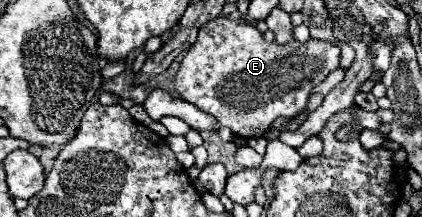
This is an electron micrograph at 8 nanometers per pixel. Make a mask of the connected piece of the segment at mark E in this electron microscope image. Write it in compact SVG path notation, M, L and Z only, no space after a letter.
M217 17L199 27L199 37L181 61L174 84L181 99L211 113L217 119L219 127L229 127L233 135L251 139L263 137L263 133L267 133L273 121L277 121L279 117L293 119L295 115L299 115L307 107L311 89L337 67L339 47L333 43L317 39L309 39L307 43L291 41L287 45L277 45L273 41L267 43L263 39L263 33L259 33L253 25L239 25L233 19Z

